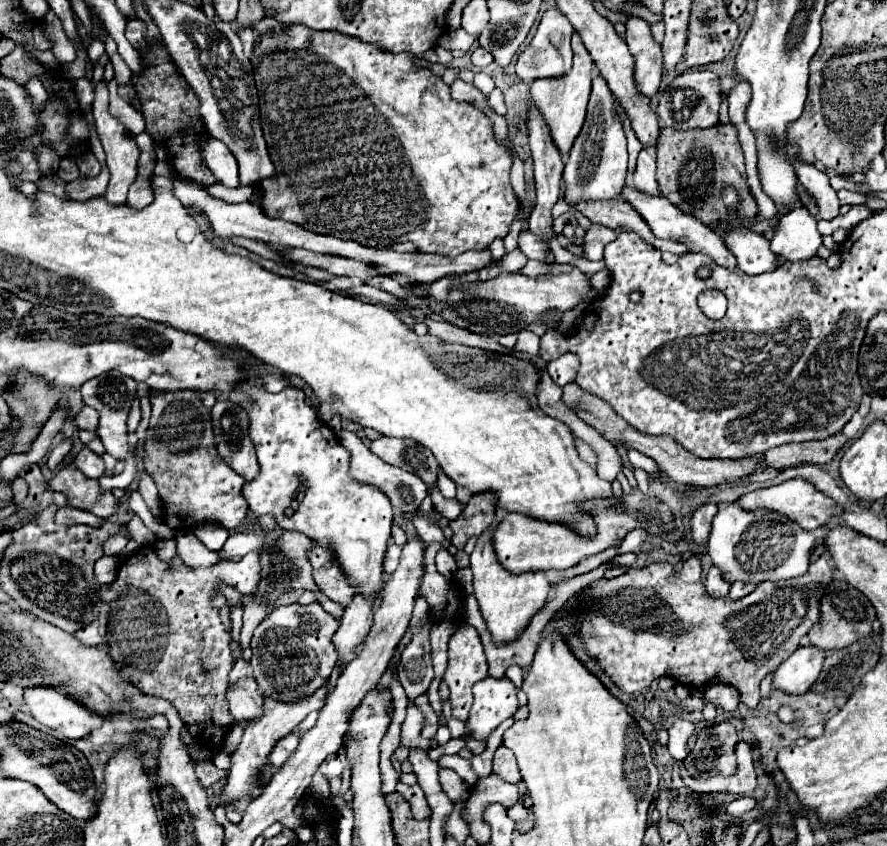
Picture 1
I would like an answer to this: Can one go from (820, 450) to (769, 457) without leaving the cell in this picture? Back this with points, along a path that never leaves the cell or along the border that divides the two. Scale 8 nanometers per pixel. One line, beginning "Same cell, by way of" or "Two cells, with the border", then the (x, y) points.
Same cell, by way of (794, 453)

